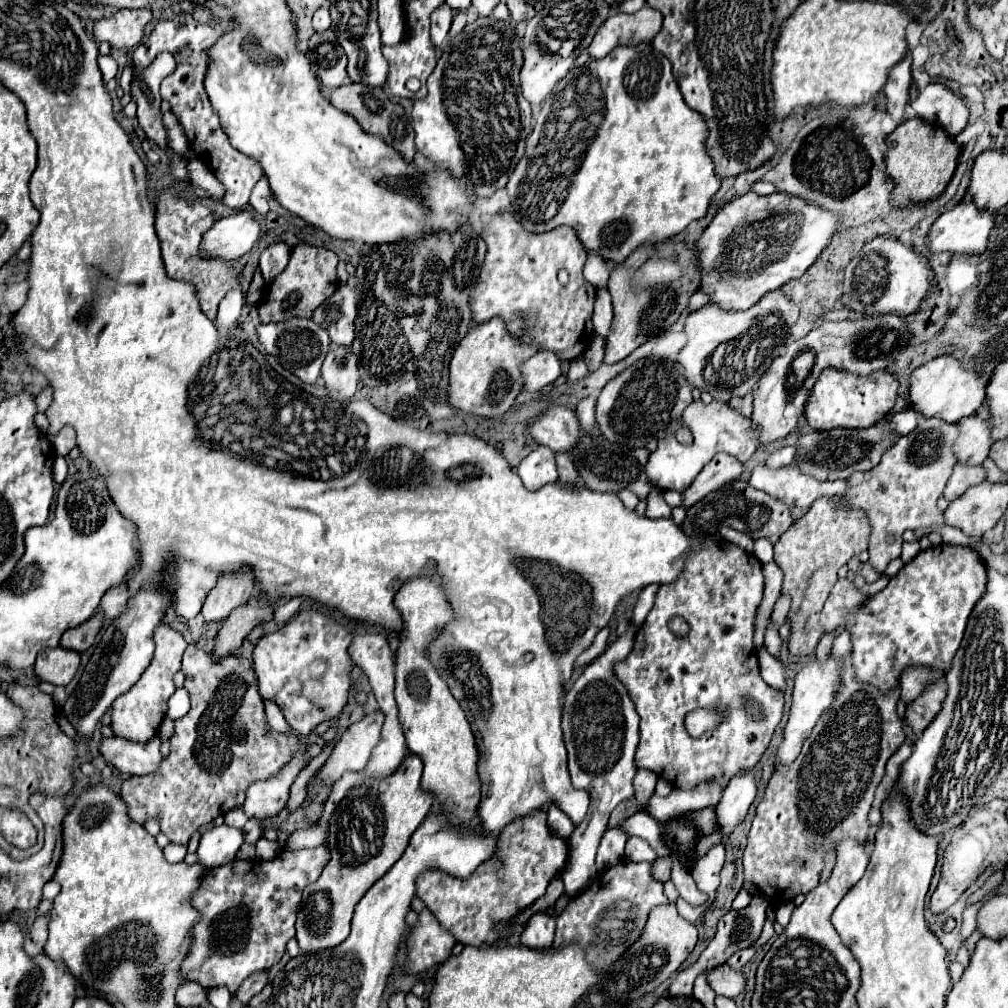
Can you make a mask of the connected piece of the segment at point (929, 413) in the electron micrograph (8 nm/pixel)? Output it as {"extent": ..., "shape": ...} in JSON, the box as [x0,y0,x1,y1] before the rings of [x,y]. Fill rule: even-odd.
{"extent":[909,357,987,423],"shape":[[[937,357],[917,367],[909,379],[909,401],[913,409],[919,409],[923,417],[939,417],[949,423],[957,423],[963,417],[973,415],[985,401],[987,379],[975,371],[967,371],[953,357]]]}

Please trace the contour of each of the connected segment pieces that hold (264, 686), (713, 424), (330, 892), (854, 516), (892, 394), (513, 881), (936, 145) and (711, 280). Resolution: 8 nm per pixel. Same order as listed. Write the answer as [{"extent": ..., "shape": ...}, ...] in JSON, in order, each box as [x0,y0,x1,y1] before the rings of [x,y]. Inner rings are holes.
[{"extent":[253,611,353,735],"shape":[[[301,611],[295,619],[283,625],[271,635],[263,635],[253,651],[255,673],[259,677],[259,693],[263,699],[275,699],[285,715],[285,721],[297,735],[309,735],[319,723],[339,717],[347,705],[347,695],[351,687],[351,669],[353,661],[347,653],[353,635],[333,621],[331,617],[317,611]]]},{"extent":[645,399,759,491],"shape":[[[713,399],[709,405],[703,401],[693,401],[681,415],[681,421],[685,427],[691,429],[693,433],[693,443],[691,445],[679,445],[675,435],[667,435],[659,439],[657,449],[649,455],[649,461],[645,465],[645,473],[651,481],[651,485],[659,489],[675,489],[675,491],[685,491],[693,479],[701,473],[701,469],[719,453],[727,451],[729,455],[737,457],[739,461],[747,461],[759,447],[759,429],[753,425],[753,421],[737,409],[733,409],[725,401]]]},{"extent":[297,755,433,953],"shape":[[[409,755],[393,775],[367,781],[349,791],[337,805],[329,825],[329,847],[333,847],[331,861],[325,865],[321,877],[305,889],[297,915],[297,941],[303,953],[331,949],[343,943],[351,931],[349,925],[355,905],[405,853],[411,835],[433,807],[433,795],[421,789],[421,773],[421,759]]]},{"extent":[775,497,871,655],"shape":[[[821,497],[813,503],[811,511],[797,523],[793,523],[783,537],[775,543],[775,563],[785,573],[783,593],[793,597],[789,617],[793,619],[789,635],[789,653],[791,655],[811,655],[823,635],[819,627],[821,609],[829,597],[831,587],[837,583],[837,571],[851,557],[867,551],[871,525],[865,513],[859,509],[833,509],[827,497]]]},{"extent":[805,369,899,431],"shape":[[[825,369],[811,391],[805,417],[813,429],[821,431],[835,427],[849,427],[849,429],[871,427],[891,411],[897,399],[897,389],[899,383],[887,371],[877,371],[877,375],[859,377],[847,371]]]},{"extent":[417,809,569,947],"shape":[[[535,809],[529,817],[511,821],[499,835],[497,839],[497,851],[495,855],[481,863],[467,879],[457,879],[445,871],[439,869],[425,869],[421,877],[417,877],[417,897],[433,911],[433,915],[439,919],[439,923],[453,933],[453,937],[463,943],[463,945],[473,945],[473,947],[485,947],[493,945],[499,939],[505,939],[513,933],[513,927],[503,927],[497,929],[497,923],[511,921],[517,913],[527,909],[531,903],[535,903],[539,897],[545,895],[545,889],[549,881],[565,869],[567,863],[567,853],[569,845],[565,839],[557,837],[549,827],[547,827],[547,811]]]},{"extent":[885,117,959,207],"shape":[[[919,117],[903,121],[891,135],[887,135],[891,147],[885,151],[887,175],[893,179],[895,187],[891,191],[893,207],[907,207],[909,203],[925,203],[937,199],[949,185],[959,157],[957,143],[937,125],[929,125]]]},{"extent":[697,191,837,311],"shape":[[[753,191],[735,197],[727,205],[723,205],[703,235],[697,239],[697,257],[699,257],[699,273],[701,285],[699,289],[709,295],[709,303],[717,303],[725,311],[743,311],[755,305],[765,293],[779,289],[791,279],[801,277],[819,253],[827,247],[831,235],[835,233],[837,217],[833,213],[819,209],[807,201],[791,197],[787,193],[773,195],[757,195]],[[793,211],[803,211],[797,221],[793,221]]]}]

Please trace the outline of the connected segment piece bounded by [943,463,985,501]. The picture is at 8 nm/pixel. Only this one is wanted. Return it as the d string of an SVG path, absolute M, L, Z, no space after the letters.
M957 463L953 467L953 473L949 477L949 483L945 487L943 497L947 501L953 501L953 499L961 497L969 487L973 487L973 485L977 485L981 481L985 481L985 471L983 471L981 465L979 467L969 467L969 465Z

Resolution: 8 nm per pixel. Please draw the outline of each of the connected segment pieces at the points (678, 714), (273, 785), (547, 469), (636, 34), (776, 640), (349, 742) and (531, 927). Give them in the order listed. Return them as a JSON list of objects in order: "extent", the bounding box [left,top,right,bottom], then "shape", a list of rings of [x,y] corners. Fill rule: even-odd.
[{"extent":[613,535,783,789],"shape":[[[713,535],[709,539],[701,539],[693,545],[685,559],[683,573],[677,581],[663,585],[657,593],[655,605],[649,611],[645,623],[639,627],[635,635],[635,645],[625,661],[615,663],[613,673],[627,687],[631,701],[641,717],[641,741],[635,753],[635,767],[649,769],[661,779],[673,783],[677,789],[693,789],[695,783],[717,781],[721,789],[741,771],[753,771],[759,763],[763,751],[767,749],[775,727],[783,717],[783,691],[769,687],[761,675],[757,659],[753,659],[753,619],[755,611],[761,603],[763,595],[763,573],[761,563],[755,555],[743,551],[735,543]],[[673,615],[681,615],[691,625],[687,637],[677,637],[669,631],[667,623]],[[743,699],[757,699],[763,705],[765,719],[751,719],[741,707]],[[697,707],[717,707],[719,711],[727,711],[723,723],[703,733],[701,737],[689,737],[685,733],[685,715]]]},{"extent":[243,755,303,821],"shape":[[[295,755],[293,761],[277,777],[253,783],[247,789],[247,799],[243,805],[245,815],[257,821],[267,821],[271,817],[277,817],[279,811],[287,805],[289,787],[301,769],[303,769],[303,757]]]},{"extent":[517,445,557,491],"shape":[[[539,445],[535,451],[531,451],[519,463],[517,473],[529,491],[537,491],[547,483],[555,483],[557,481],[555,453],[543,445]]]},{"extent":[587,5,663,59],"shape":[[[645,5],[645,9],[633,15],[617,13],[599,27],[587,51],[591,59],[601,59],[601,57],[607,57],[617,45],[647,43],[659,33],[661,23],[663,23],[661,13],[649,5]]]},{"extent":[765,621,783,657],"shape":[[[769,621],[767,631],[765,631],[765,649],[767,649],[773,657],[779,657],[781,645],[783,645],[783,639],[779,637],[779,629]]]},{"extent":[319,711,383,787],"shape":[[[375,711],[353,723],[337,741],[337,747],[333,749],[327,763],[319,769],[319,781],[331,787],[345,771],[363,769],[373,747],[379,743],[383,721],[383,711]]]},{"extent":[521,913,555,951],"shape":[[[537,913],[527,923],[521,935],[521,943],[525,947],[543,951],[553,945],[553,935],[555,935],[555,917],[549,917],[547,913]]]}]

